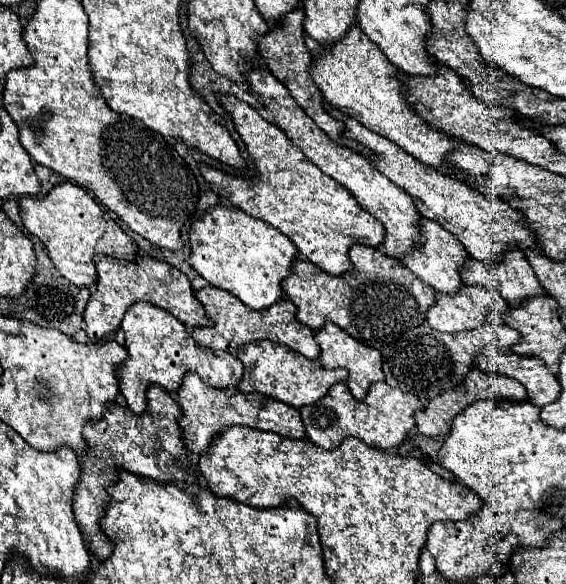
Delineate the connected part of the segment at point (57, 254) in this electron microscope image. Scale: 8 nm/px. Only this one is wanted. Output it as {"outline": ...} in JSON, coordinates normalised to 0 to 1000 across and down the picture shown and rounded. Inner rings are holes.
{"outline":[[[108,313],[87,327],[76,341],[37,341],[37,375],[51,399],[69,406],[83,423],[83,433],[97,461],[136,491],[171,488],[171,461],[164,440],[186,433],[207,443],[239,447],[242,420],[239,413],[186,365],[168,341],[143,320],[129,313]]]}

